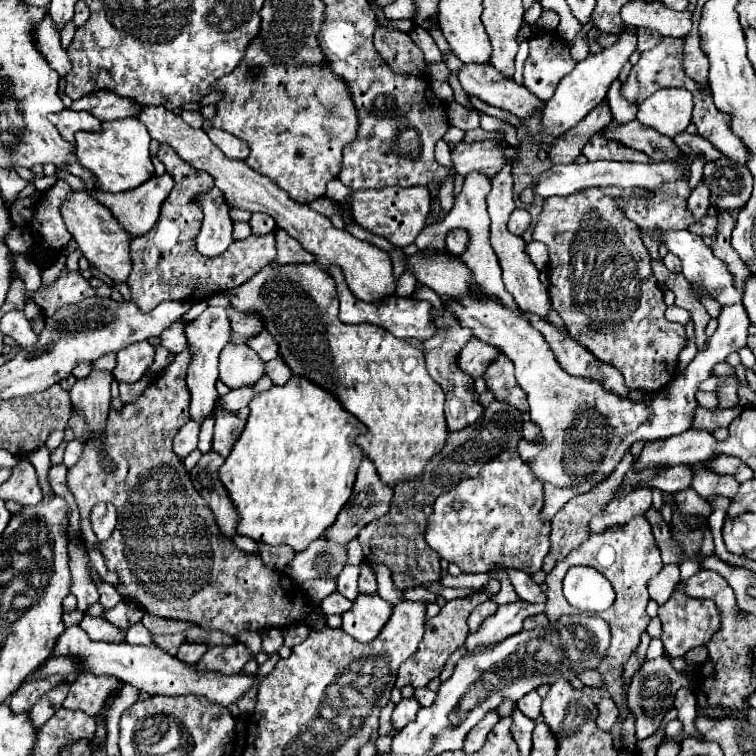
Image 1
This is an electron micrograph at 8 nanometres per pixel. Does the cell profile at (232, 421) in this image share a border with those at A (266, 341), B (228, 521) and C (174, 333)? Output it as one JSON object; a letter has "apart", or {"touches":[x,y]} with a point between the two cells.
{"A":"apart","B":{"touches":[218,453]},"C":"apart"}

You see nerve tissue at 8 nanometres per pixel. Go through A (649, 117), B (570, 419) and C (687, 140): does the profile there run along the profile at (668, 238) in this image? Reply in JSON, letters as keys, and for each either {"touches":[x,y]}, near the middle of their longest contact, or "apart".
{"A":"apart","B":{"touches":[731,303]},"C":"apart"}

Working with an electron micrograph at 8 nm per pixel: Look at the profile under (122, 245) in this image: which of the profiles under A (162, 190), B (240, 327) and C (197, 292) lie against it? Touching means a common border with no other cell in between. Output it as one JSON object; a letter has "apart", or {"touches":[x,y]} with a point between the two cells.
{"A":{"touches":[110,213]},"B":"apart","C":{"touches":[130,260]}}

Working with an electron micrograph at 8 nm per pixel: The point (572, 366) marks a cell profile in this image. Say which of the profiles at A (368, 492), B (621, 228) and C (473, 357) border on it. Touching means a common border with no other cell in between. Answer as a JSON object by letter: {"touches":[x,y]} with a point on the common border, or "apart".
{"A":"apart","B":{"touches":[598,360]},"C":"apart"}

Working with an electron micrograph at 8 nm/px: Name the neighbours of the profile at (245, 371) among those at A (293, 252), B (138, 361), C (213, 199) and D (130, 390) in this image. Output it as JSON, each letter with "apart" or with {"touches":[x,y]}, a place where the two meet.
{"A":"apart","B":"apart","C":"apart","D":"apart"}

